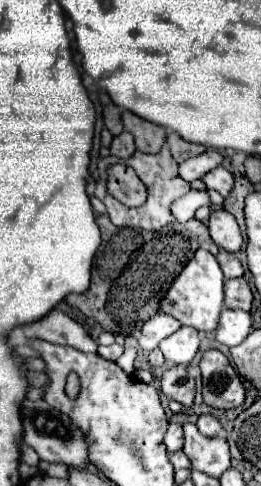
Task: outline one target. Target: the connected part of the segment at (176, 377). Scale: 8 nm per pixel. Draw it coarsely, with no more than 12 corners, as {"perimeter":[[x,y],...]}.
{"perimeter":[[185,366],[161,376],[161,392],[189,408],[195,400],[195,380]]}

